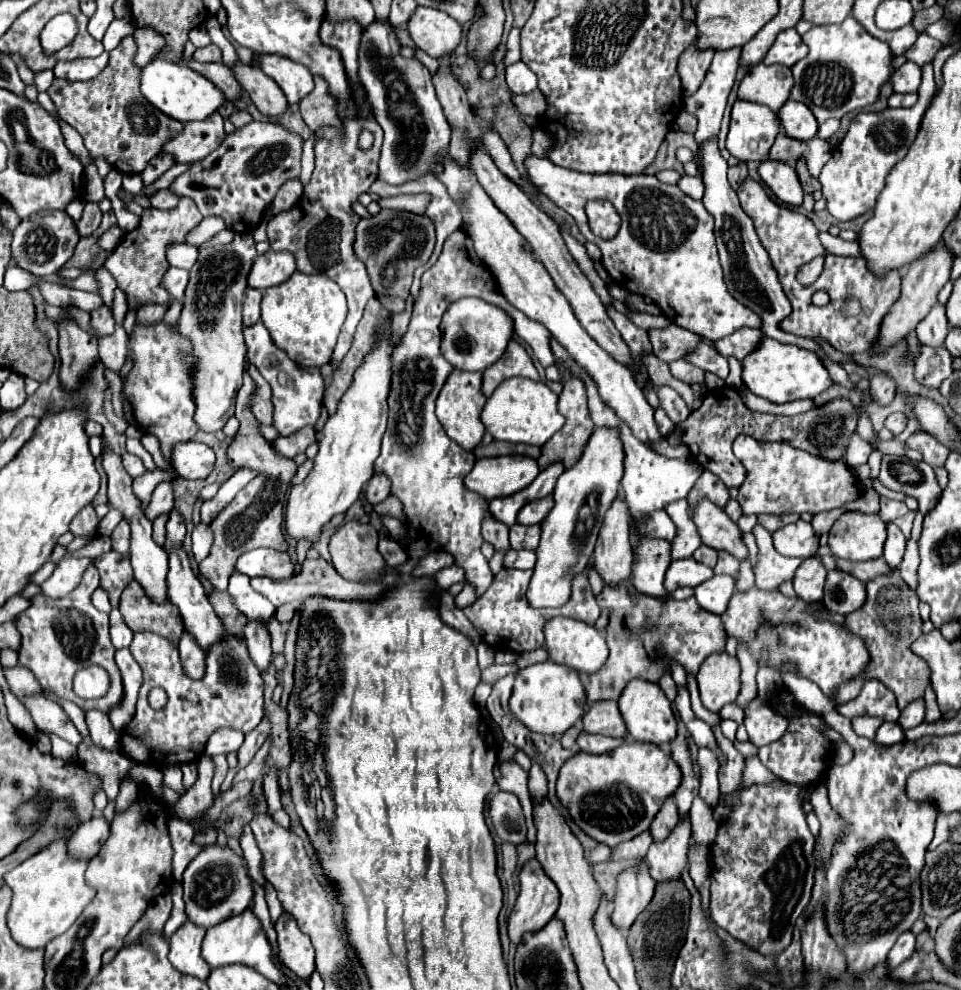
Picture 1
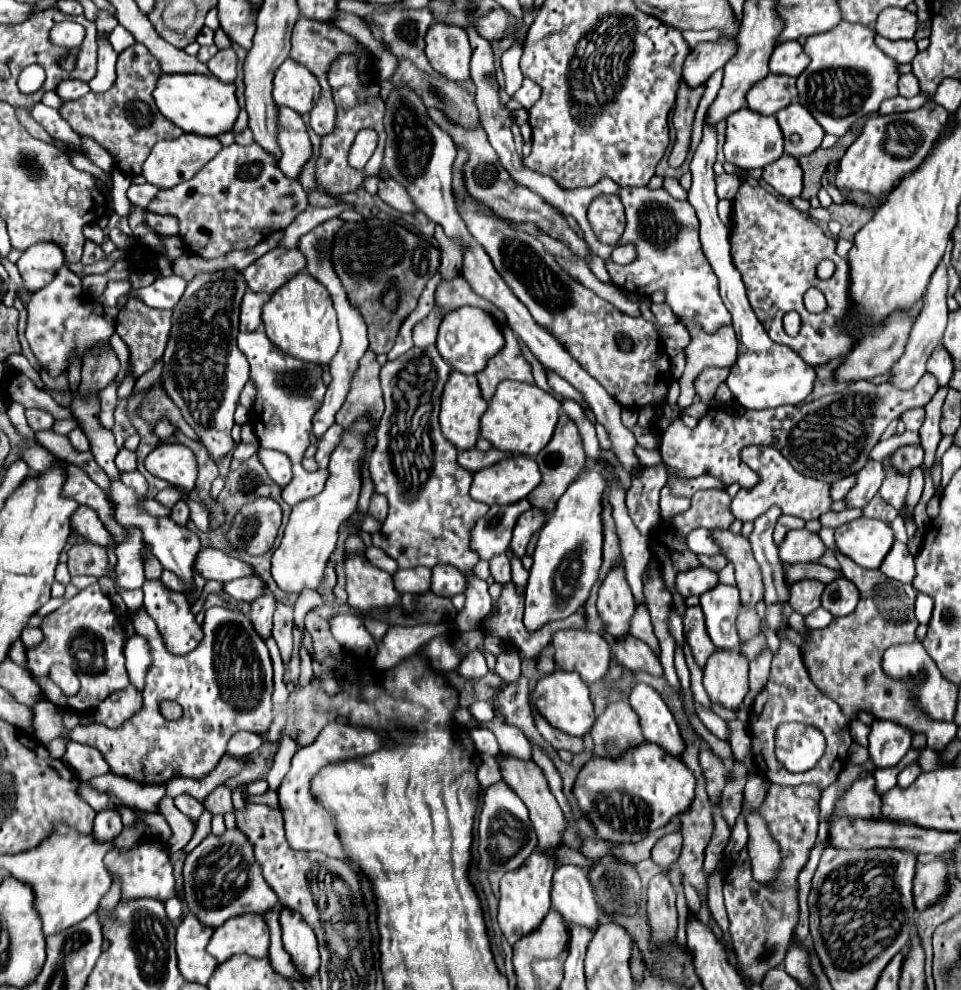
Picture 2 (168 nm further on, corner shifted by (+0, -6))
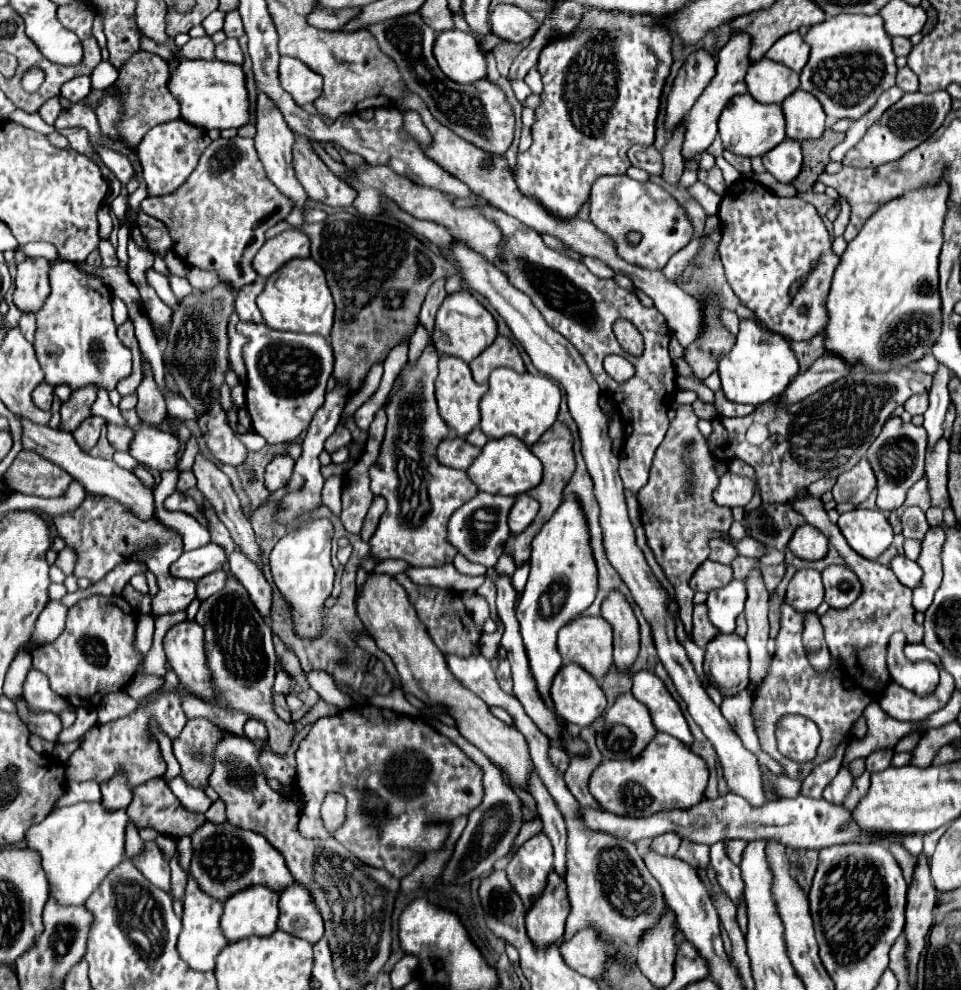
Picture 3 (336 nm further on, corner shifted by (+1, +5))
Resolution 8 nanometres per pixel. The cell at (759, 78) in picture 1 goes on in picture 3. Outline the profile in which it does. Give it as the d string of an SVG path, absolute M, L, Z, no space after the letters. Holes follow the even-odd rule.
M764 57L748 69L746 85L756 101L782 103L788 95L792 95L792 91L798 89L800 79L796 71Z

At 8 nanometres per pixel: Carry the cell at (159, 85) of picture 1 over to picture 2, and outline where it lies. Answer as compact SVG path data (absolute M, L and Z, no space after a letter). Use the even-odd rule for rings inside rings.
M163 74L153 92L157 108L163 116L173 120L183 132L197 136L219 136L231 132L239 116L239 104L235 98L235 84L221 82L215 76L205 74Z

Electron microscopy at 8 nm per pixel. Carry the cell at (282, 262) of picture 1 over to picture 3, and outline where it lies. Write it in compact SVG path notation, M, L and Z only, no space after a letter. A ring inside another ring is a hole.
M288 229L262 245L252 261L252 267L262 279L268 279L284 263L296 257L310 257L310 241L300 229Z

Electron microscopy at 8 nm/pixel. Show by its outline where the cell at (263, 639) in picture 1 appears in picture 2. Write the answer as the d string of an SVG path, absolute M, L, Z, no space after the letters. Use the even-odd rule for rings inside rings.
M265 588L251 604L251 612L249 618L253 620L253 626L257 628L259 636L263 640L267 640L271 636L271 628L273 628L273 612L275 612L275 596L269 588Z

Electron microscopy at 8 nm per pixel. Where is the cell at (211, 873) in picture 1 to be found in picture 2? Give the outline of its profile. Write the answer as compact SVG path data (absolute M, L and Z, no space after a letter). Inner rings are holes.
M237 828L225 830L221 836L209 834L191 854L187 854L183 880L187 908L211 928L217 928L239 914L263 914L279 906L279 896L269 884L265 884L261 866L253 856L253 844Z

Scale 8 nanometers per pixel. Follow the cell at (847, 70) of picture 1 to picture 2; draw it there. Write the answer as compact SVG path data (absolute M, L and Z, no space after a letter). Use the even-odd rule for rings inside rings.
M839 22L835 28L823 34L809 36L805 46L805 54L811 58L811 64L803 70L803 74L797 78L797 90L799 90L799 104L803 104L817 122L821 122L823 130L827 134L843 136L855 120L861 116L873 114L879 110L879 104L887 98L897 96L897 62L891 60L885 52L881 52L875 44L875 30L865 24L851 24L851 22Z

